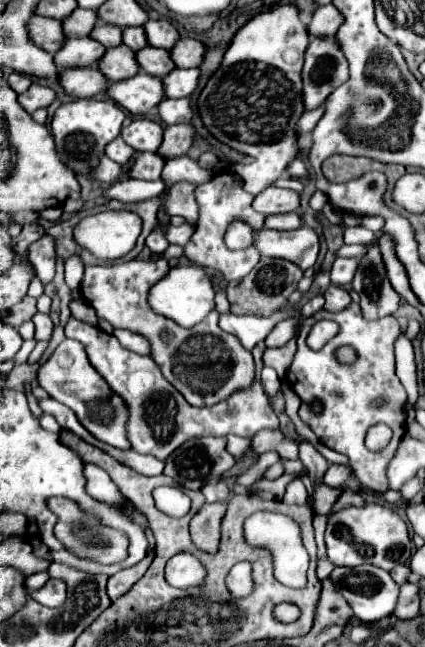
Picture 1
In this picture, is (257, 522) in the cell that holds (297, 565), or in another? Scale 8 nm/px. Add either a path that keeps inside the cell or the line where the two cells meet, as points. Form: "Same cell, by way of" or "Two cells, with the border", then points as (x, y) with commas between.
Same cell, by way of (279, 547)

